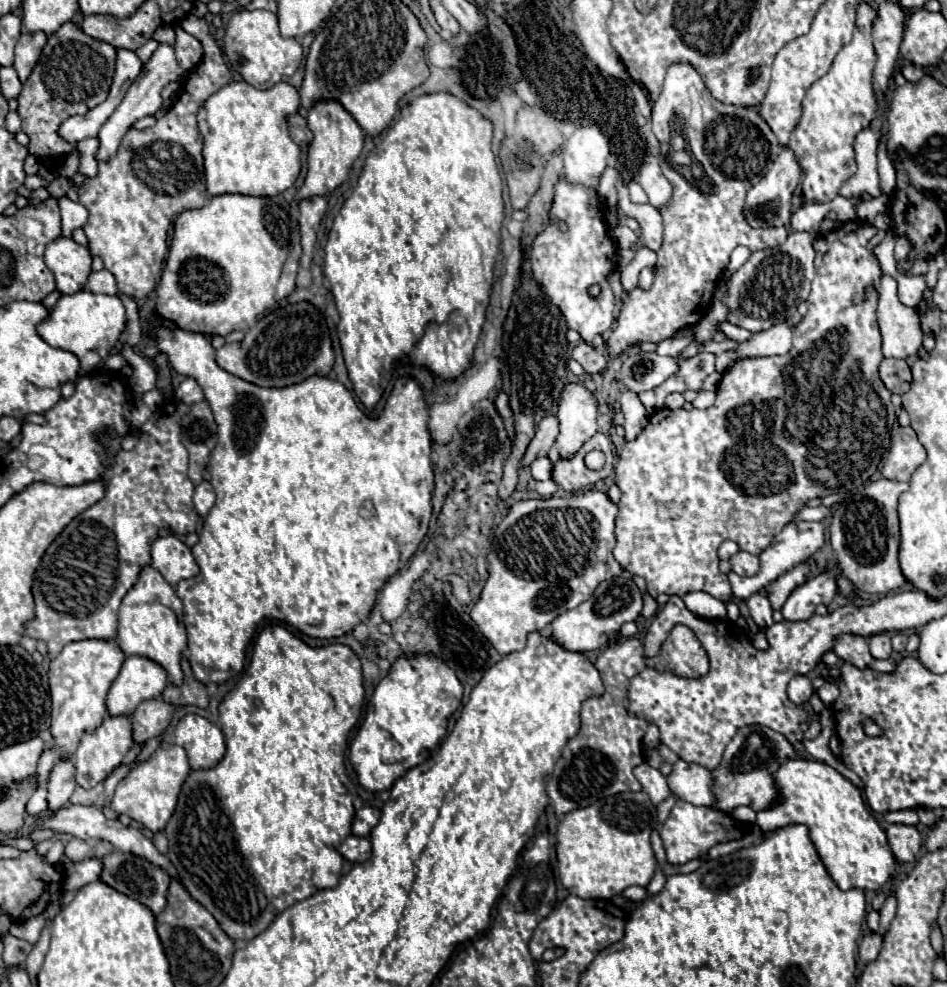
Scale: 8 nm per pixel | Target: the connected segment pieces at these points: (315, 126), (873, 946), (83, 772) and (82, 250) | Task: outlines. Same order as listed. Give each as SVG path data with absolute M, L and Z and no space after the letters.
M335 99L315 101L307 111L307 123L315 137L313 143L309 145L309 153L307 153L309 171L303 181L303 187L297 191L297 201L309 199L313 195L327 195L329 191L337 189L347 179L353 161L359 157L365 137L353 115L345 111L345 107Z
M865 933L861 943L859 943L859 959L863 963L869 963L873 961L877 955L879 955L879 949L881 949L881 935L879 933Z
M107 715L103 719L103 723L93 729L93 731L85 731L81 737L81 743L73 755L75 761L75 769L77 769L77 783L85 789L95 787L97 783L101 783L115 767L121 765L125 753L129 751L129 747L133 745L133 729L131 729L131 717L127 715Z
M61 235L45 247L45 265L53 271L61 293L77 293L91 273L91 253L85 245Z

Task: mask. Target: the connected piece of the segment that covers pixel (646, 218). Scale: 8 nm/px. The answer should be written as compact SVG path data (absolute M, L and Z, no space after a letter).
M617 173L617 193L619 193L619 203L617 203L617 213L631 217L639 223L641 227L641 239L643 243L657 251L657 247L661 247L661 233L663 233L663 223L661 223L661 215L653 205L637 205L631 203L629 199L629 191L625 185L625 179L621 173Z

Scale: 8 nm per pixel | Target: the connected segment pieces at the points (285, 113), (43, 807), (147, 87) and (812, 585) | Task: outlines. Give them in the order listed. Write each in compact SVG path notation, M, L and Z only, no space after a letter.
M233 81L219 89L217 93L213 93L197 113L199 131L203 135L207 193L209 195L243 193L255 197L273 197L293 187L301 169L301 151L289 137L287 117L297 113L299 103L301 103L299 91L287 81L279 81L267 91L259 91L245 81Z
M41 787L33 793L33 797L27 803L27 813L29 815L41 815L47 811L47 789Z
M159 45L159 49L151 55L151 59L143 65L139 77L131 83L131 87L129 87L125 99L121 101L121 105L117 107L117 111L115 111L115 113L107 119L107 123L101 127L101 131L99 131L101 147L99 147L99 151L97 151L97 159L99 159L99 161L111 159L111 157L115 155L115 151L117 151L117 147L119 147L119 143L121 143L125 131L127 131L137 119L141 119L141 117L145 117L145 115L155 115L155 111L161 107L161 89L163 89L167 83L171 83L171 81L175 81L177 77L181 77L183 73L185 73L185 71L181 69L181 65L179 65L177 59L175 59L175 49L173 49L171 45Z
M823 571L801 583L785 601L781 613L787 621L805 621L815 613L819 603L829 605L837 593L835 571Z

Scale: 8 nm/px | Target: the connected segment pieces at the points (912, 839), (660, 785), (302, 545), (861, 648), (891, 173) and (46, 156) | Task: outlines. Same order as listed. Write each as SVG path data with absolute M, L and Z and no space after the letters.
M889 825L887 839L897 861L915 861L921 851L921 835L909 825Z
M641 763L641 765L637 765L635 769L633 769L633 775L637 777L637 781L643 785L643 791L649 795L649 799L657 805L657 803L661 803L661 801L665 801L667 797L669 797L669 785L667 785L667 781L665 781L665 777L657 771L657 769L653 769L653 767L649 767L647 763Z
M157 329L157 349L169 357L171 367L187 377L193 377L203 393L217 423L217 445L209 455L209 473L211 485L215 489L217 501L209 511L203 531L199 535L199 543L193 547L193 557L199 565L199 575L177 585L176 595L183 601L183 623L187 629L187 658L191 663L193 675L201 683L223 683L235 675L239 675L245 667L245 649L251 643L257 627L267 619L279 619L301 633L317 639L335 639L349 633L363 617L373 609L375 599L383 583L393 577L411 555L417 551L419 543L427 535L427 525L431 519L431 495L433 495L433 463L431 463L431 435L427 429L429 421L429 405L425 401L423 387L413 377L399 377L393 385L393 391L387 397L385 409L377 417L367 417L355 403L351 391L343 383L333 377L311 375L309 379L289 385L289 387L259 387L249 381L243 381L215 363L215 349L201 333L189 333L181 329Z
M853 633L837 635L831 651L835 651L835 655L841 657L843 661L853 663L857 667L869 667L871 665L871 659L873 659L871 653L869 653L867 637L853 635Z
M885 135L879 141L879 149L877 149L877 159L879 159L879 179L881 179L881 189L885 195L893 193L895 189L895 167L891 165L889 157L887 157L887 145L885 145Z
M71 21L63 23L53 35L49 35L33 73L23 83L23 91L17 97L21 131L31 139L29 153L47 163L55 163L73 151L73 145L57 135L57 127L67 117L85 115L89 111L87 101L91 101L91 107L95 107L107 99L115 71L115 57L117 49L113 45L85 35Z

